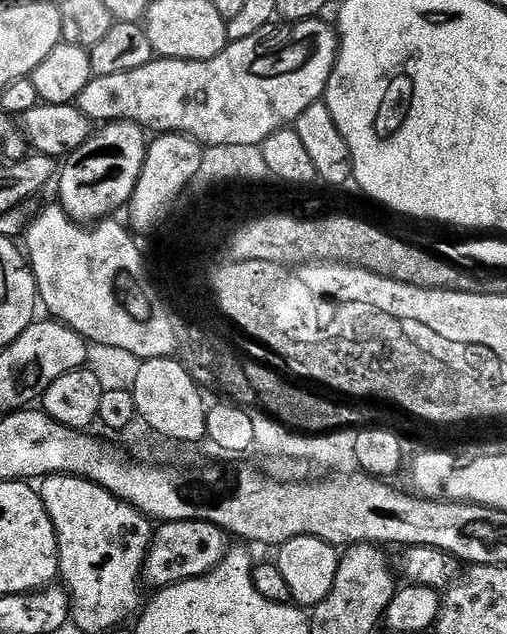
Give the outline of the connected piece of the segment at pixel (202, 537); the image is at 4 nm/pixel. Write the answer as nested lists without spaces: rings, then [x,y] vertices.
[[[170,521],[156,526],[153,544],[149,548],[147,573],[158,581],[158,586],[168,587],[179,581],[190,581],[226,560],[230,552],[230,534],[206,521]]]

